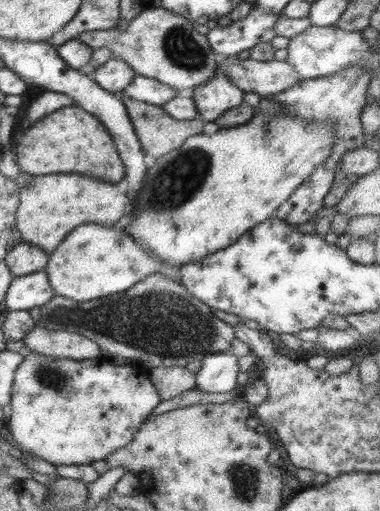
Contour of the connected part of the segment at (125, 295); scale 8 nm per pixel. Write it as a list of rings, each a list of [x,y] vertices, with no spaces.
[[[152,273],[138,280],[124,292],[78,302],[55,295],[45,306],[40,307],[40,319],[34,322],[34,328],[44,327],[52,330],[67,330],[94,340],[101,348],[101,357],[118,366],[132,365],[146,371],[158,367],[184,368],[188,362],[201,361],[205,355],[231,350],[234,340],[234,327],[220,320],[212,307],[194,298],[182,283],[175,282],[161,273]]]

